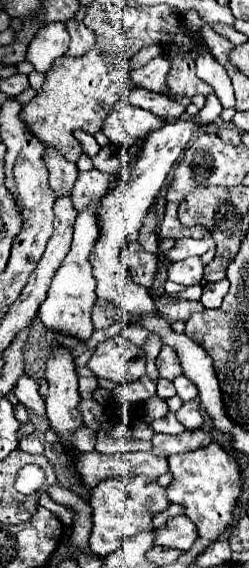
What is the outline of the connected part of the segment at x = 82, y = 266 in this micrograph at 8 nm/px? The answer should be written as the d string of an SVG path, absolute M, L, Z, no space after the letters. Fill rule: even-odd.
M97 197L95 201L91 201L83 211L79 211L77 219L75 219L75 231L73 231L73 245L71 251L67 253L67 257L63 259L61 267L57 269L53 283L47 291L47 299L43 301L43 305L39 307L39 317L43 321L45 327L49 329L59 329L63 333L75 335L83 341L87 341L93 333L93 323L91 323L91 309L97 301L95 295L95 277L93 277L93 267L89 261L89 255L95 247L95 243L99 241L101 229L99 229L99 209L101 209L101 201L103 197Z

